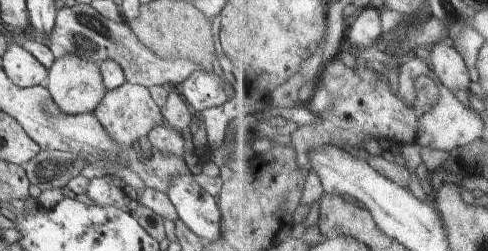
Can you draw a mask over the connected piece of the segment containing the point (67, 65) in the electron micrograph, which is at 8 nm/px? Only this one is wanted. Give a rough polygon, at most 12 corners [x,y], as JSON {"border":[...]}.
{"border":[[55,58],[48,91],[68,115],[93,112],[108,93],[99,64]]}

